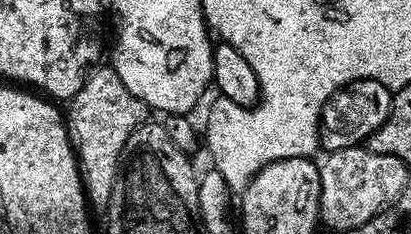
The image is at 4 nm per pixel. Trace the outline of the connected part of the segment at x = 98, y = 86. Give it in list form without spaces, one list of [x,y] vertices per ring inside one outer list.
[[[107,63],[91,70],[81,91],[69,98],[68,105],[71,106],[65,109],[67,138],[75,150],[83,192],[92,206],[105,207],[111,202],[121,151],[129,135],[148,120],[148,107],[129,91],[129,87],[125,87],[125,83],[121,83],[121,75],[117,75],[114,67]]]

